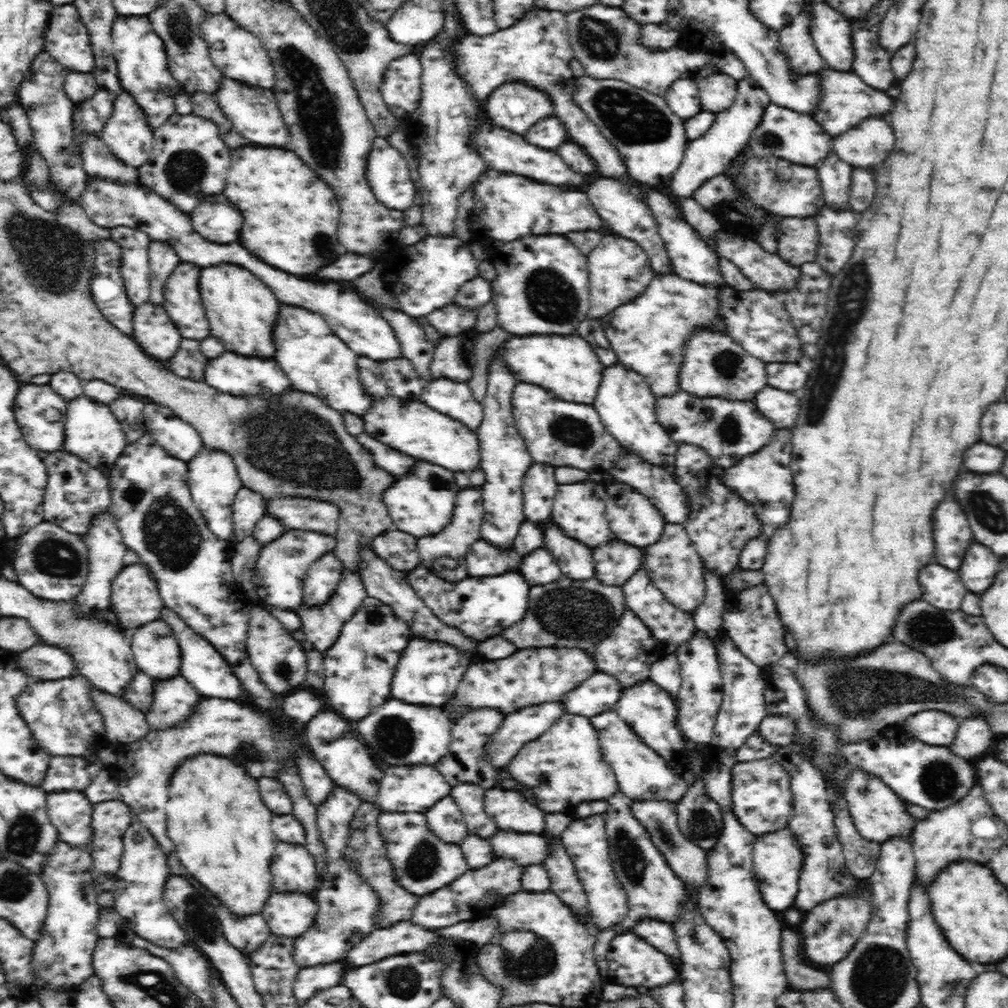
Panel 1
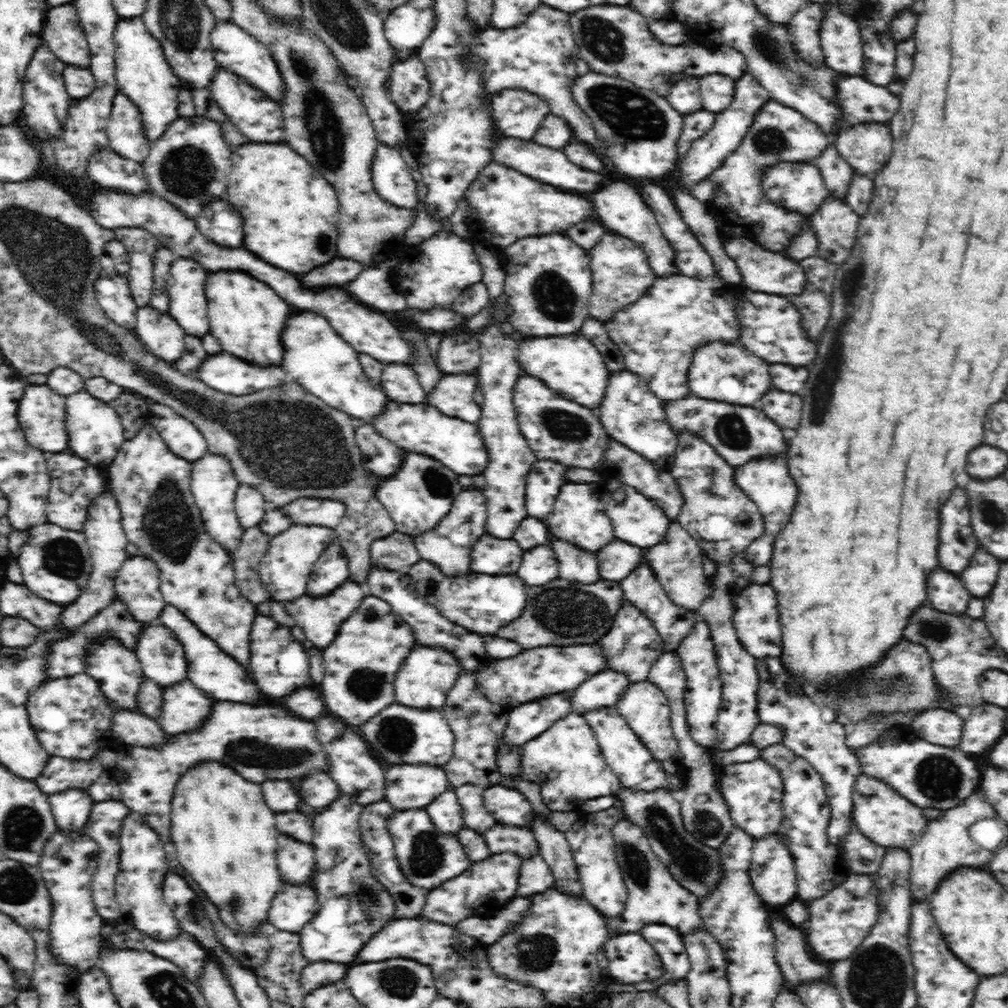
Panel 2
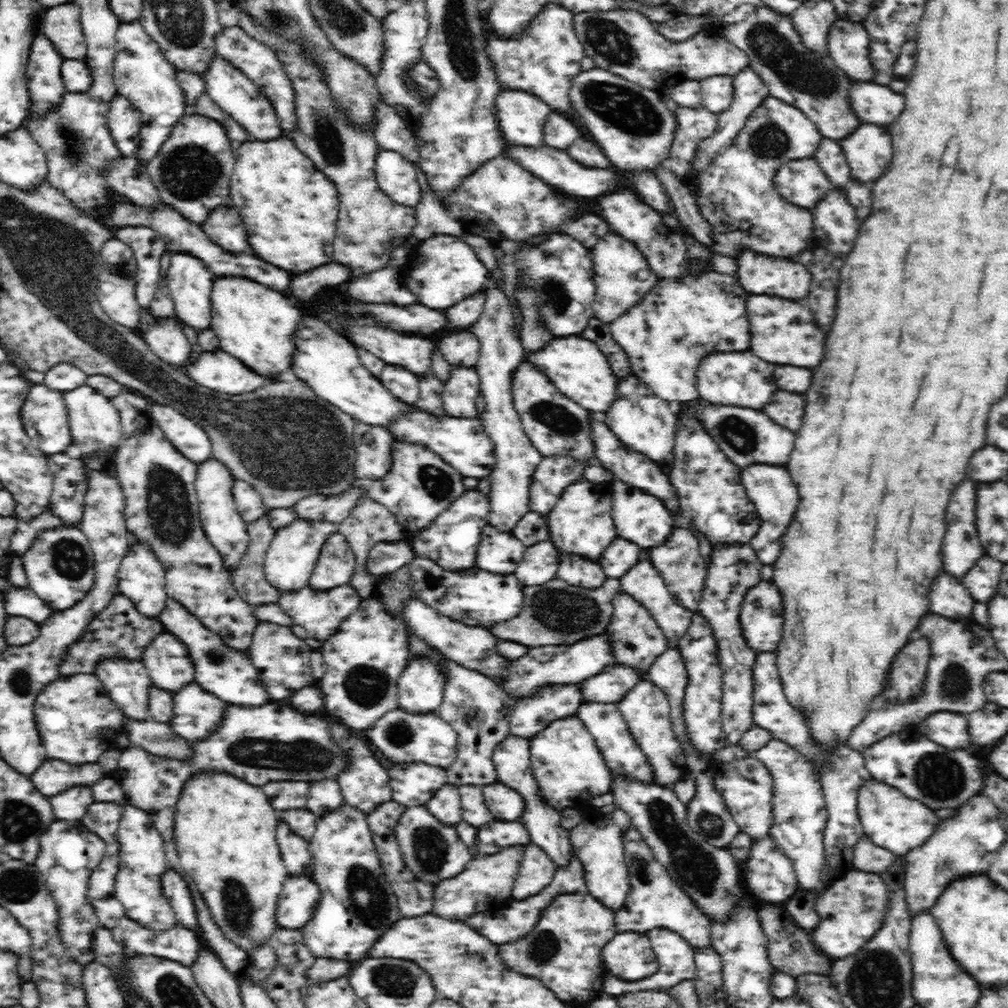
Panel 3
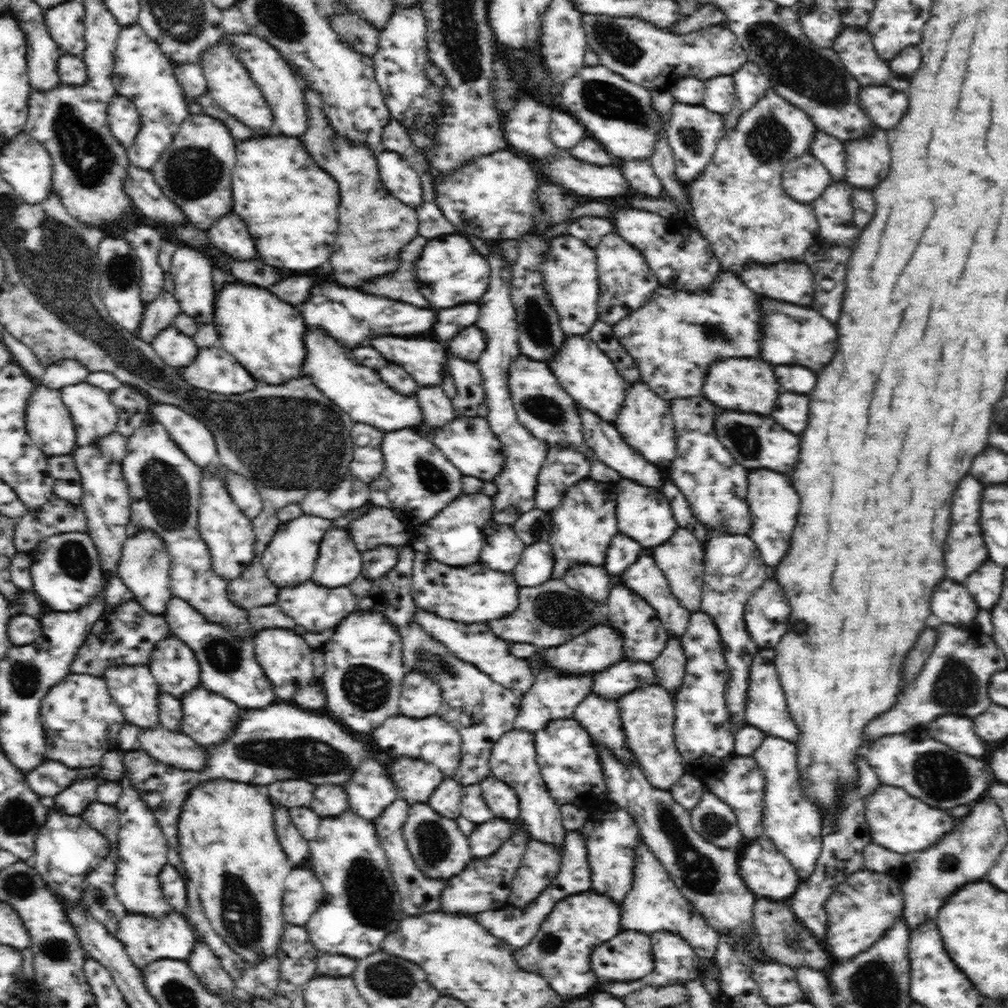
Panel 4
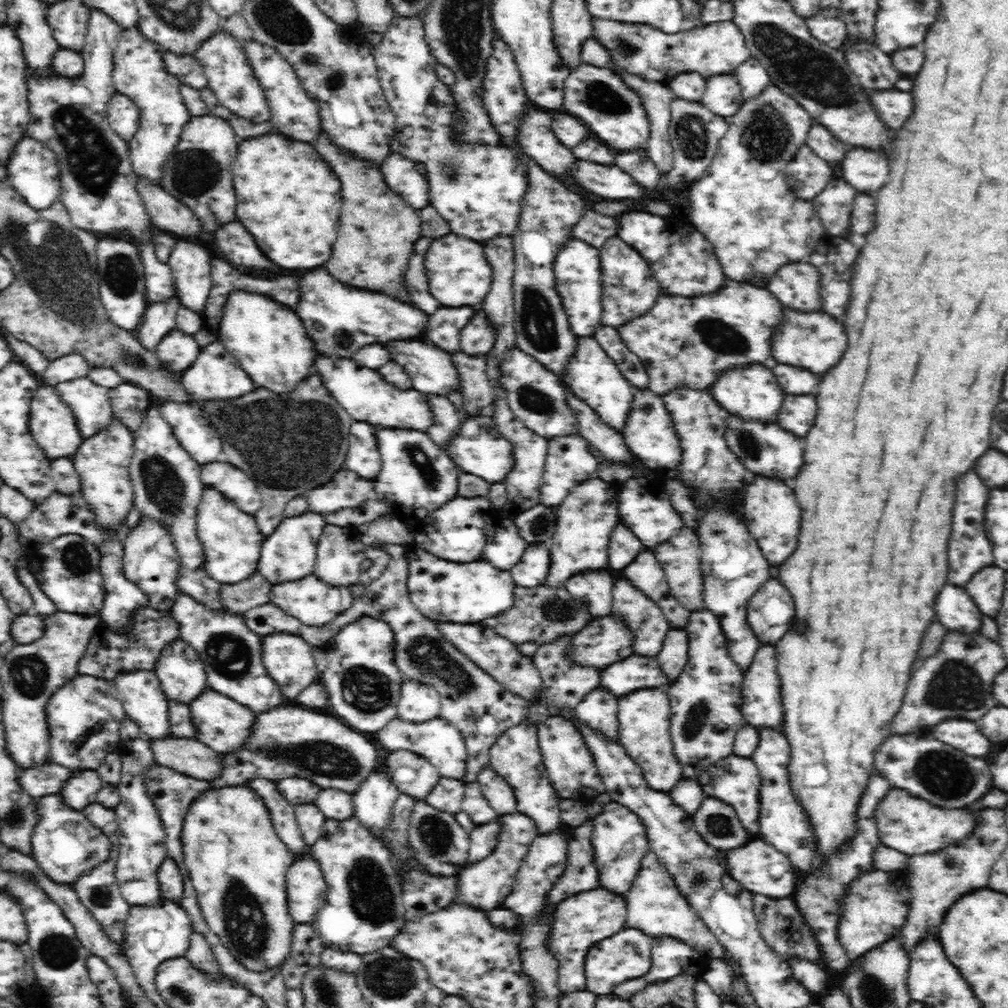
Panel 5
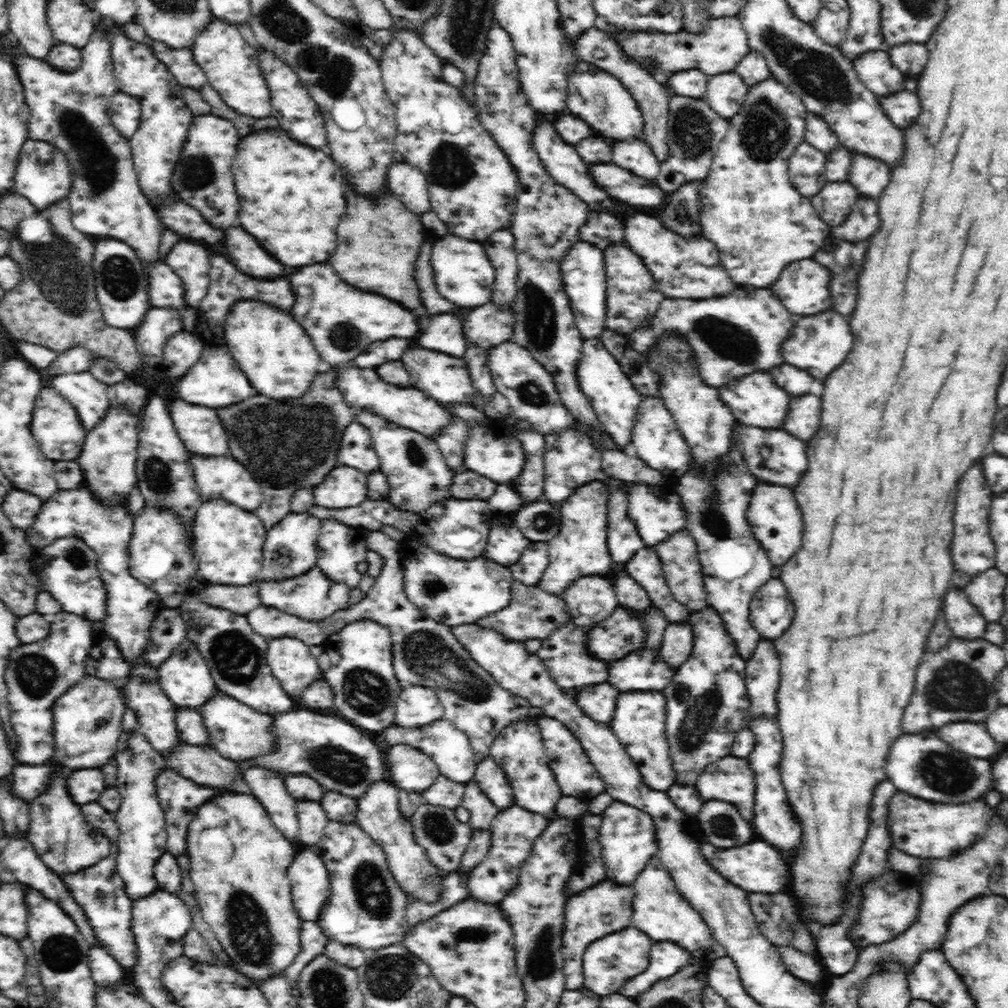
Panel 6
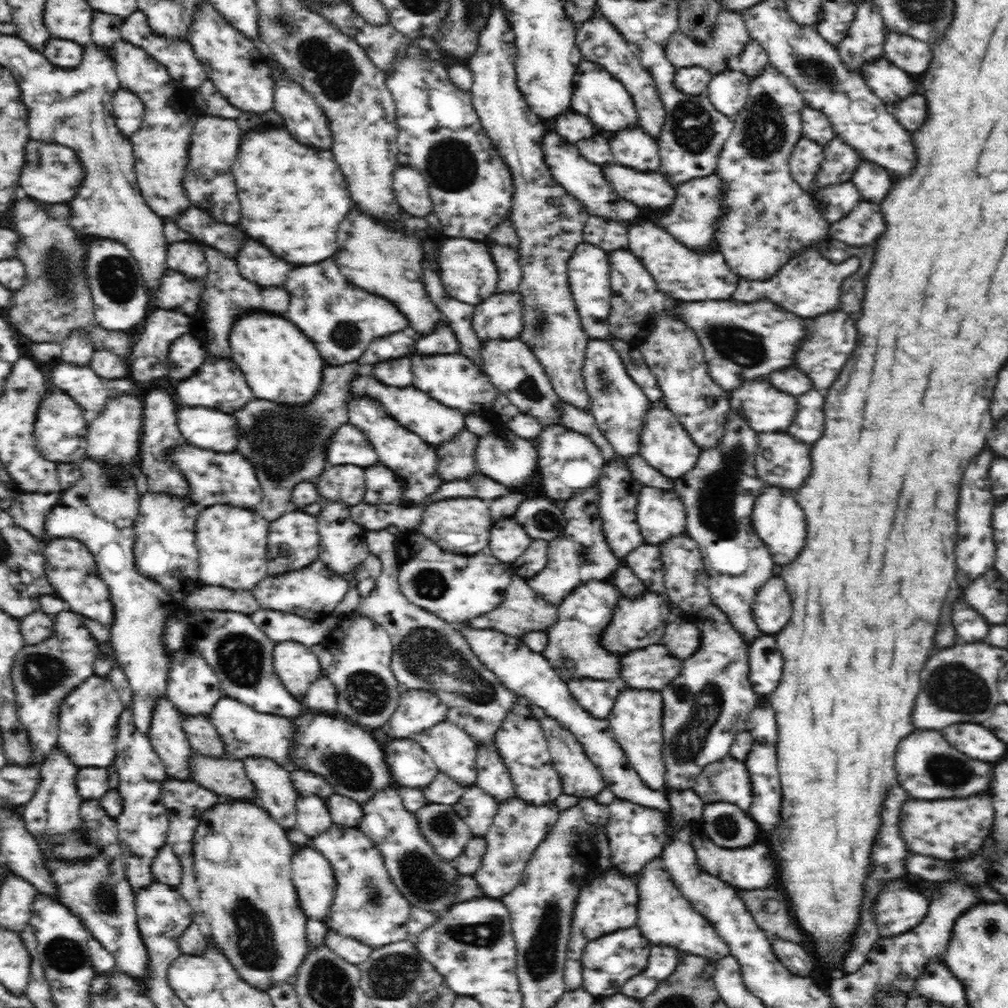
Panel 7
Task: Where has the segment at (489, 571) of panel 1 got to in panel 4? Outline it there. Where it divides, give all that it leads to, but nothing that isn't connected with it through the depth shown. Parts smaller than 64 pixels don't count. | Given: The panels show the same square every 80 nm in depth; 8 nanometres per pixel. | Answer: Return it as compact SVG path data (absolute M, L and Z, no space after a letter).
M496 524L496 528L484 528L484 531L478 562L492 570L512 572L520 562L526 544L516 536L512 526Z

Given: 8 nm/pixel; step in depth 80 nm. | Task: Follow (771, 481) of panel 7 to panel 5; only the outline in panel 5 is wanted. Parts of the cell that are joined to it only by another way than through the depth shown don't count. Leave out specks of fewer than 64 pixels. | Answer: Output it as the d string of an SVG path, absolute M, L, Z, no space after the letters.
M728 414L726 426L724 426L724 440L728 448L751 474L764 474L790 483L802 468L804 440L780 428L777 422L772 422L770 426L760 426L758 422L744 422L741 416Z

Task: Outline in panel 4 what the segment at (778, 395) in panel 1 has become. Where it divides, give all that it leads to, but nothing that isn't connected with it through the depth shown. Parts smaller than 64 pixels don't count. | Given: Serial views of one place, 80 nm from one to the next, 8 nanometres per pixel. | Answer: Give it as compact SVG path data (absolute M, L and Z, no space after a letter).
M784 392L778 400L772 418L786 430L800 434L806 428L806 420L808 420L808 398L800 394Z

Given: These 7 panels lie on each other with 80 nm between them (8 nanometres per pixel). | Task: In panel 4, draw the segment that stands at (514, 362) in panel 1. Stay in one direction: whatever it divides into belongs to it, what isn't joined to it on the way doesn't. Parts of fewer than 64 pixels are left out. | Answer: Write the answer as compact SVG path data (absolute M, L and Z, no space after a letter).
M569 335L570 340L565 342L564 348L552 360L546 361L546 365L553 371L562 389L578 406L595 412L601 419L612 423L612 420L616 420L616 412L624 400L624 390L628 382L618 373L617 367L610 361L608 355L596 346L596 342L584 336Z

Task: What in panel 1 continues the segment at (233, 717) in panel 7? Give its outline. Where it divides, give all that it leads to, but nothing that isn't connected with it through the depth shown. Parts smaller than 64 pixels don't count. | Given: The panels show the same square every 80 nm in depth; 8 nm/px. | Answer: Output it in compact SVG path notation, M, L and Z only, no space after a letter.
M182 676L152 682L152 702L142 710L152 730L164 730L184 722L202 696Z

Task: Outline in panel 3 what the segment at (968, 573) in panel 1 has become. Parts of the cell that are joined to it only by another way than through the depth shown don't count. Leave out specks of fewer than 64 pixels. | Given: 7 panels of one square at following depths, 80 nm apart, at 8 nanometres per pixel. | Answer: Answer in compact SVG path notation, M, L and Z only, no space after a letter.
M982 556L982 562L975 563L970 568L970 574L962 578L962 584L968 588L975 602L986 604L994 594L997 594L1000 572L1002 572L1000 562L994 562L994 558L990 556Z

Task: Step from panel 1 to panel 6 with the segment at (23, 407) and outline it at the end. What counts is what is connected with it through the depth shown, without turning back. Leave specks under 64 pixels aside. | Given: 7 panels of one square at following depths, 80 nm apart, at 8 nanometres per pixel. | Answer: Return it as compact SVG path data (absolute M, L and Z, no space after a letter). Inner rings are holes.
M44 388L38 393L37 400L34 402L31 431L36 442L40 444L40 450L51 461L60 461L60 458L74 461L82 452L86 436L85 427L82 426L81 419L78 420L76 410L54 388ZM60 410L66 410L66 414L62 414Z

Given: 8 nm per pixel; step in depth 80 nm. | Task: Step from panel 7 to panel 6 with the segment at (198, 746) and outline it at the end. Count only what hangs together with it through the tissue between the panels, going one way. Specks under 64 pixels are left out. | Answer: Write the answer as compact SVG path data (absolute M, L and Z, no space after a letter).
M175 705L174 721L176 721L176 731L182 742L190 745L206 745L206 747L210 745L208 731L196 709L179 708Z

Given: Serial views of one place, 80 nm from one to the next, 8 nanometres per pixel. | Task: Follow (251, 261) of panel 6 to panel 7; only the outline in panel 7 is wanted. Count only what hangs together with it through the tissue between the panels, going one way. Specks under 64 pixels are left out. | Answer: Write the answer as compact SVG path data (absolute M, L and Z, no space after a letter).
M246 242L246 250L242 250L242 258L236 258L240 274L250 282L260 286L280 286L288 280L290 264L276 258L268 248L258 246L258 242Z

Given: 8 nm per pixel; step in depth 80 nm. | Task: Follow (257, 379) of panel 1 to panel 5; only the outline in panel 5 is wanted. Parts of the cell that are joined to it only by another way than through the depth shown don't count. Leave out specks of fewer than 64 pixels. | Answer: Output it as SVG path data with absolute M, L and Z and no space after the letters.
M218 342L201 348L202 354L198 356L198 362L194 362L194 366L190 366L190 370L186 370L186 374L182 374L182 386L186 388L186 392L190 396L194 396L196 400L210 400L210 398L238 398L244 396L246 392L256 390L254 382L250 382L250 378L246 378L246 372L238 366L238 362L234 362L232 354Z

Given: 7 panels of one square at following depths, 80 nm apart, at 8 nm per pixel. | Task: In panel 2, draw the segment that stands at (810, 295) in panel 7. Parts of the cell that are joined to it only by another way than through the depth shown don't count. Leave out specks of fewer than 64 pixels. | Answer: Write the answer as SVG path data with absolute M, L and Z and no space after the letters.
M733 238L723 247L726 255L734 260L739 273L742 274L742 286L752 292L777 294L784 297L788 294L800 294L804 290L804 284L806 284L804 269L799 263L787 259L784 254L764 250L761 246L748 241L747 238Z

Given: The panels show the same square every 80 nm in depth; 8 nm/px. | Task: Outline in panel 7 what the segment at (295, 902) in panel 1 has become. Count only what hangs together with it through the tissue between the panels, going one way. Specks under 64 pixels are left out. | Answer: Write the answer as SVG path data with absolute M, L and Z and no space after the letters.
M304 848L294 854L292 860L294 886L298 886L298 898L302 898L302 910L308 918L324 921L335 896L334 871L328 859L312 848Z

